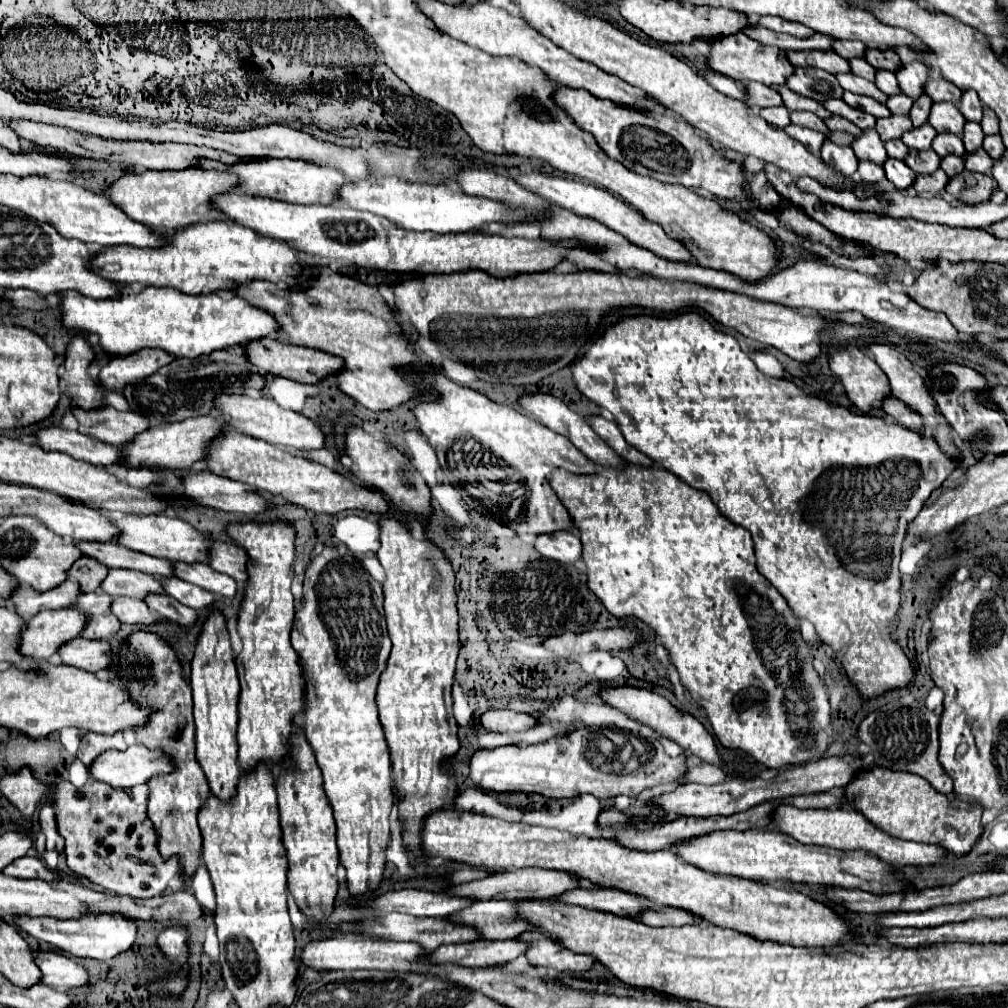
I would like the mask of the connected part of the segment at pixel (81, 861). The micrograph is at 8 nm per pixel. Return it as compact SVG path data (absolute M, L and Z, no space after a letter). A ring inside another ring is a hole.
M95 779L87 781L83 787L59 781L53 805L59 809L57 825L65 839L67 865L73 873L87 877L107 891L133 899L161 895L173 875L177 875L177 861L161 861L161 855L157 853L153 823L147 817L147 809L135 805L125 790L113 789ZM139 865L151 865L151 869Z

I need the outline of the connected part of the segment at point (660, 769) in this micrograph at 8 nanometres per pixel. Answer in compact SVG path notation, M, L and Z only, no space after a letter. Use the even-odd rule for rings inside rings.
M583 727L579 731L573 731L569 737L553 737L539 745L527 745L527 747L497 747L497 749L483 749L477 751L469 763L469 779L477 785L481 785L487 791L495 793L509 793L509 791L521 791L521 793L539 793L553 799L571 799L579 797L583 793L591 793L597 799L611 799L617 795L637 797L643 789L655 787L659 783L677 783L679 777L687 771L687 759L681 757L669 757L661 743L649 743L653 749L653 757L649 759L647 767L641 767L633 773L601 773L595 769L587 757L585 749L589 745L589 733L591 727Z

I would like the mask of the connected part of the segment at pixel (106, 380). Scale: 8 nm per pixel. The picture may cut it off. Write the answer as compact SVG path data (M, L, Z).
M141 349L127 357L115 357L109 365L101 367L101 385L105 385L105 389L115 389L117 393L121 393L121 389L129 381L147 377L163 365L169 365L173 359L175 357L165 349Z

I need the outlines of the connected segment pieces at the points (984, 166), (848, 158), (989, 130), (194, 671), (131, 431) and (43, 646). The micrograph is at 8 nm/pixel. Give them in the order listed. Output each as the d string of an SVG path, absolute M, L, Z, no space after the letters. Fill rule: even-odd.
M975 149L973 153L965 153L965 169L977 171L977 173L991 173L993 159L985 153L985 149Z
M825 141L821 147L821 159L833 165L833 169L841 169L841 173L855 175L857 171L857 157L851 147L839 147L831 141Z
M983 107L983 119L979 123L983 127L983 133L985 135L995 135L999 133L999 121L997 121L997 115L993 111L989 111L987 107Z
M213 613L199 637L195 657L191 663L191 687L193 687L193 715L195 715L195 757L201 765L211 793L221 801L231 801L237 793L241 777L237 765L237 703L239 703L239 679L229 643L229 633L221 613Z
M105 407L91 411L71 409L71 413L79 421L79 433L97 437L99 441L111 445L127 445L135 439L135 435L149 429L149 419L133 411L117 411L113 407Z
M59 609L59 611L41 611L29 621L29 633L21 641L21 649L37 661L49 659L59 651L61 645L81 637L89 617L79 609Z

